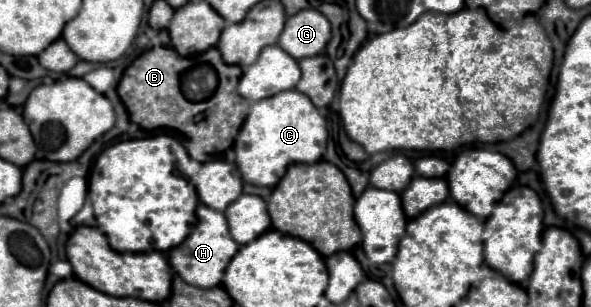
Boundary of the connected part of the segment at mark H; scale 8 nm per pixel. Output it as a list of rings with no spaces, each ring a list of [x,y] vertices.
[[[199,206],[197,208],[197,226],[193,228],[191,236],[181,246],[177,246],[169,252],[169,264],[191,286],[215,288],[221,284],[225,266],[229,264],[229,258],[233,258],[233,254],[239,248],[241,248],[241,244],[233,242],[233,238],[229,234],[225,214],[217,212],[209,206]]]

